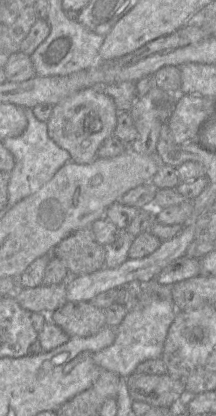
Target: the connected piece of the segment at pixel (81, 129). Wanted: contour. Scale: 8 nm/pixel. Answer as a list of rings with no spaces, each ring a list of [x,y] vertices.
[[[84,88],[53,106],[47,120],[49,137],[61,148],[68,151],[71,161],[78,164],[89,164],[98,157],[98,149],[104,142],[102,130],[92,131],[89,118],[97,118],[98,110],[106,109],[106,95],[101,88]]]

